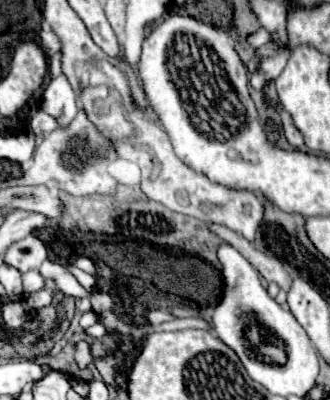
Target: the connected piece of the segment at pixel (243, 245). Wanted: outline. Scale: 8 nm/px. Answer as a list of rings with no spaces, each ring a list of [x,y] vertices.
[[[206,223],[206,225],[208,225],[208,229],[210,229],[214,235],[218,235],[218,237],[224,239],[226,243],[230,243],[234,249],[238,249],[238,251],[258,269],[258,273],[260,273],[266,281],[276,281],[284,291],[288,291],[292,279],[290,279],[290,275],[282,269],[282,263],[280,263],[276,257],[264,255],[264,253],[258,251],[248,239],[244,239],[240,233],[232,231],[232,229],[228,229],[228,227],[220,225],[220,223]]]

